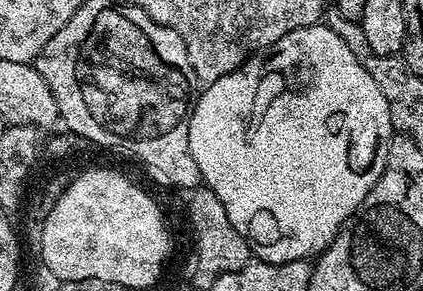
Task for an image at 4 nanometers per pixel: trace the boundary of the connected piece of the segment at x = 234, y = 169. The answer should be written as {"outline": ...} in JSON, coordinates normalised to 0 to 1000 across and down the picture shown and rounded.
{"outline":[[[745,86],[700,100],[662,141],[631,162],[624,186],[591,192],[572,227],[548,251],[520,265],[494,289],[478,330],[466,330],[449,388],[444,443],[444,498],[454,512],[454,540],[463,540],[463,567],[473,567],[478,625],[520,677],[530,704],[530,732],[539,732],[539,759],[558,773],[558,801],[567,801],[586,828],[598,887],[622,904],[678,904],[702,890],[730,893],[771,859],[773,842],[799,808],[799,790],[837,739],[842,715],[870,677],[879,636],[898,608],[908,567],[917,553],[917,498],[934,460],[931,419],[922,412],[917,347],[908,347],[908,320],[898,320],[898,292],[879,278],[870,237],[832,182],[823,155],[787,100],[768,86]]]}

